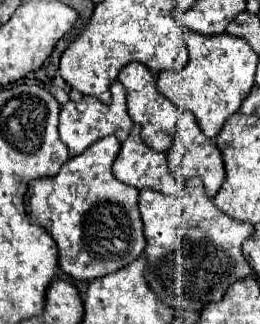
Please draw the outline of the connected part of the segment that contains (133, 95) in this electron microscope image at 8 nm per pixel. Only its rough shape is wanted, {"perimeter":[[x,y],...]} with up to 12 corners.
{"perimeter":[[143,63],[117,77],[141,139],[167,153],[181,109]]}

